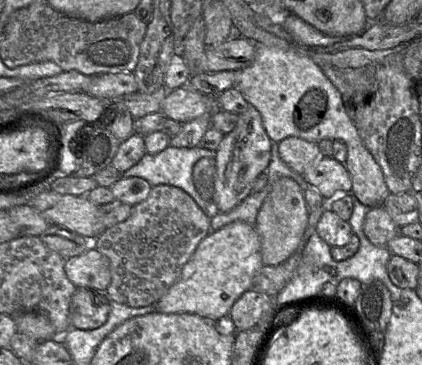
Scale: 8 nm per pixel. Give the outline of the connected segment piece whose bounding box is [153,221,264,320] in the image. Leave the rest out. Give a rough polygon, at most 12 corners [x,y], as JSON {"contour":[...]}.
{"contour":[[254,225],[210,231],[155,304],[227,318],[263,266]]}

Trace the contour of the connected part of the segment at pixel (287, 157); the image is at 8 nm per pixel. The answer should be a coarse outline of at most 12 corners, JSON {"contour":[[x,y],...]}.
{"contour":[[294,136],[278,152],[300,175],[322,156],[318,143]]}

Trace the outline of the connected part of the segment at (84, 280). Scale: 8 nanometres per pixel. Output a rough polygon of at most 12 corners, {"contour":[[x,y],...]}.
{"contour":[[92,246],[66,259],[76,288],[104,293],[108,259]]}

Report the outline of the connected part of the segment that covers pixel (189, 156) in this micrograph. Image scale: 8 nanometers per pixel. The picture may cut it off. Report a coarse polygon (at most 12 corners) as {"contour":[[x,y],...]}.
{"contour":[[173,147],[146,153],[122,178],[184,190],[206,213],[192,177],[215,151]]}

